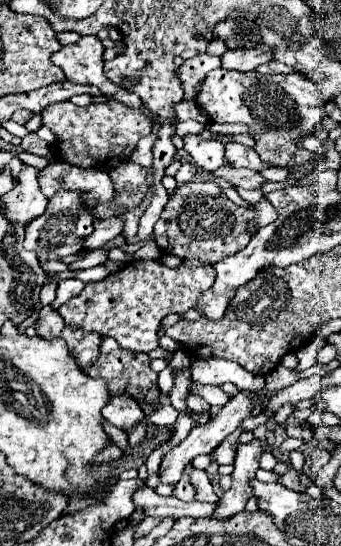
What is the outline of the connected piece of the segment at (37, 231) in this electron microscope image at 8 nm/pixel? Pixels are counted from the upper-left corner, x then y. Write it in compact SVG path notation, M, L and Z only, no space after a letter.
M61 190L49 198L45 214L37 216L25 228L25 250L37 252L39 260L61 260L63 256L77 254L83 248L85 234L93 232L93 218L87 210L87 204L81 200L81 194L73 190Z

